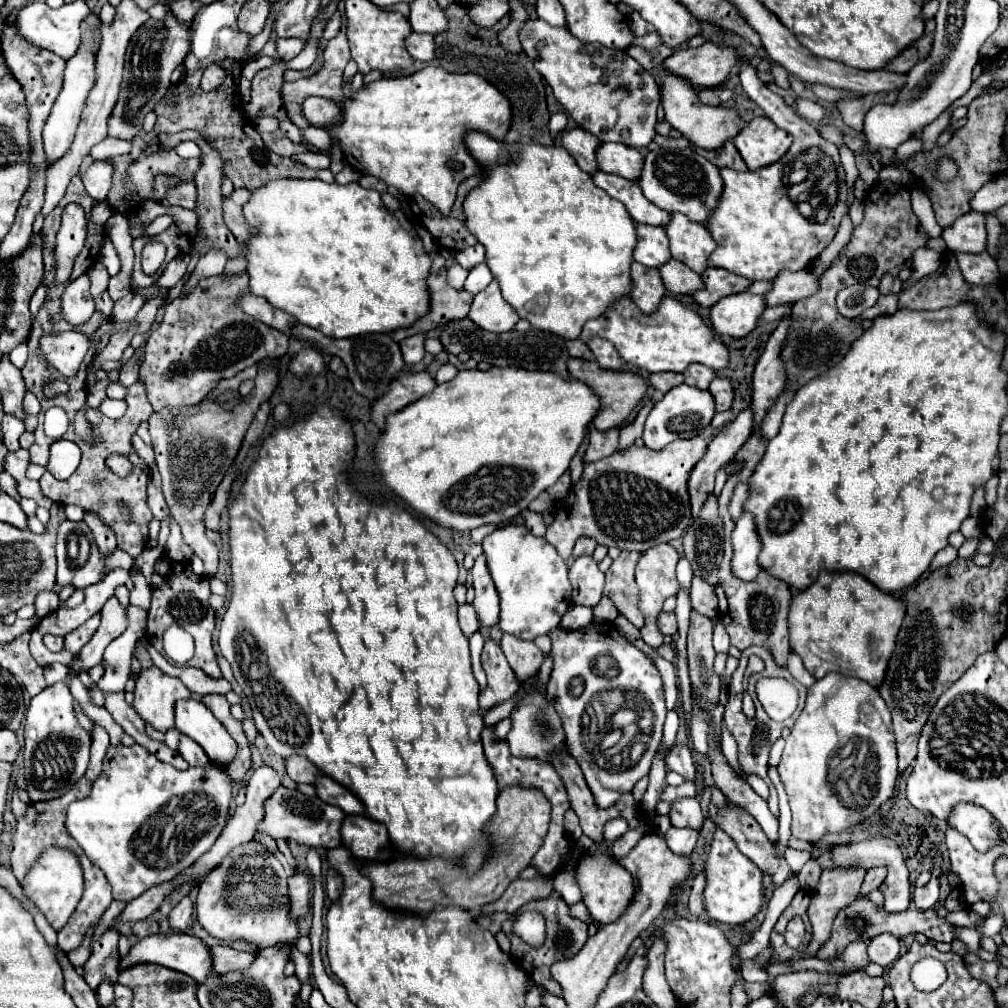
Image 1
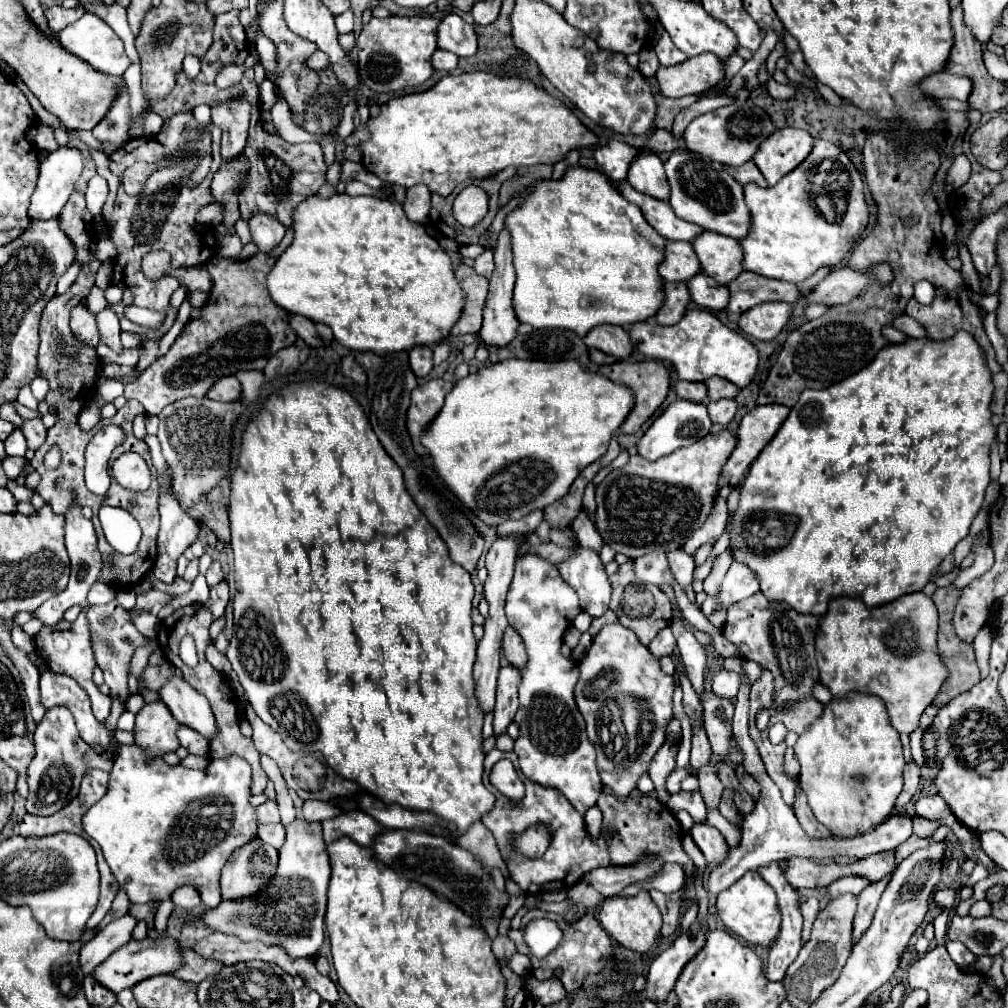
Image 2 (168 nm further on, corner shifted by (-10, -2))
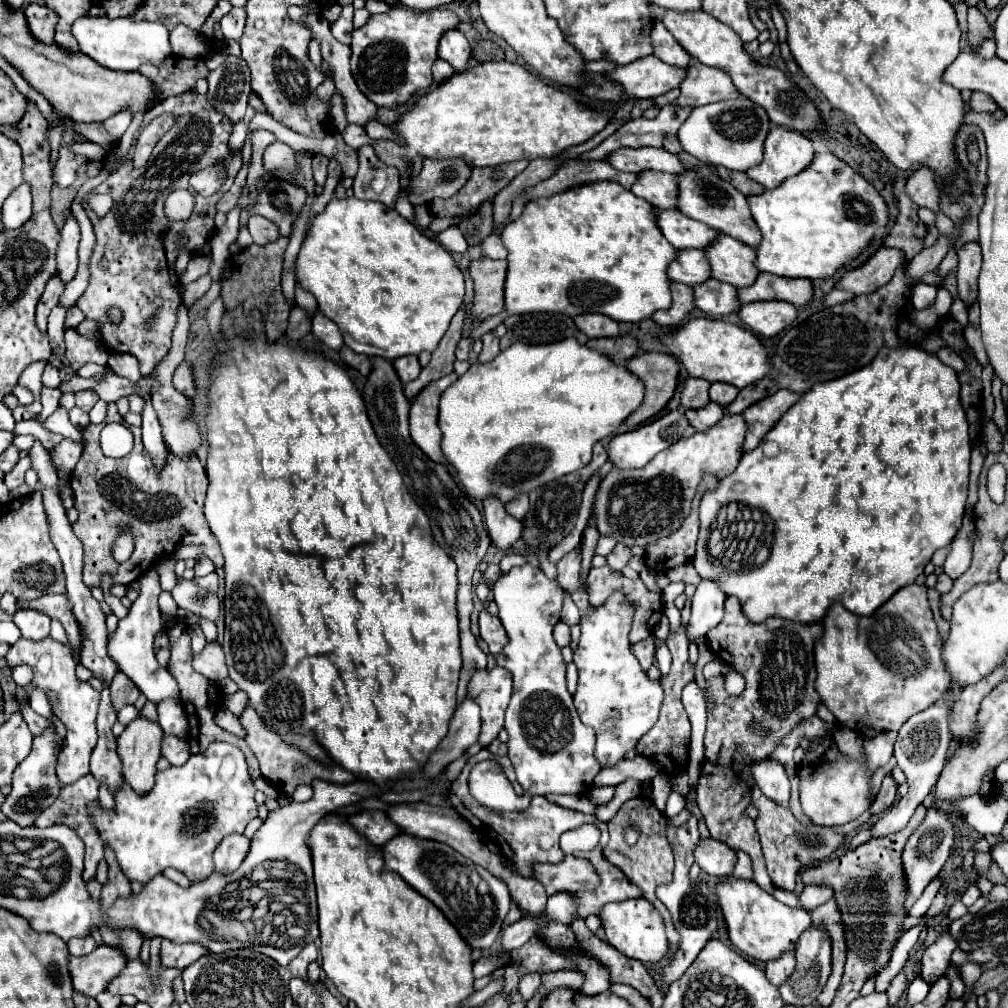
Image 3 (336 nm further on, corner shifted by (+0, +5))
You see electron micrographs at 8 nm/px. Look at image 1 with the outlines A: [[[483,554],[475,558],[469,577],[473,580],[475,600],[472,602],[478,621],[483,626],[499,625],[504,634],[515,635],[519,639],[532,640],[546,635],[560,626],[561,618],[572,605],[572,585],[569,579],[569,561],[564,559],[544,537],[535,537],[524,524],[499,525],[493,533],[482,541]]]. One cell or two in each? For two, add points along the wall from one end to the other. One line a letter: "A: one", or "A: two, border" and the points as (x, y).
A: two, border (484, 553), (486, 569), (499, 600), (498, 623)

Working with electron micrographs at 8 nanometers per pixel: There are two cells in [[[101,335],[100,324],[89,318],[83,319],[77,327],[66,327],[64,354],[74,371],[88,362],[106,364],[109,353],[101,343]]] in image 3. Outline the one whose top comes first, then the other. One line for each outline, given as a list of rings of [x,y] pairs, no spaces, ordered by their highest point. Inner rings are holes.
[[[85,318],[79,325],[77,325],[76,329],[77,332],[80,332],[81,335],[85,335],[85,337],[89,339],[101,340],[102,333],[100,324],[97,323],[97,320]]]
[[[66,327],[64,332],[65,358],[74,371],[84,364],[99,363],[105,365],[109,353],[98,339],[89,339],[77,332],[76,327]]]

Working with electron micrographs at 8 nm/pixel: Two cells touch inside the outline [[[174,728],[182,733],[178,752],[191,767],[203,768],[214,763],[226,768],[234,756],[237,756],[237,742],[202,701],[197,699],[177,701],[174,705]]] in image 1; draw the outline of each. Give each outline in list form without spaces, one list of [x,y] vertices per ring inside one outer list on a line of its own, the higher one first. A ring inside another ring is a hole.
[[[177,701],[174,705],[174,728],[197,742],[214,765],[226,768],[237,756],[237,742],[202,701]]]
[[[181,735],[178,752],[191,767],[203,768],[206,767],[206,765],[210,765],[209,756],[206,755],[203,748],[186,735]]]

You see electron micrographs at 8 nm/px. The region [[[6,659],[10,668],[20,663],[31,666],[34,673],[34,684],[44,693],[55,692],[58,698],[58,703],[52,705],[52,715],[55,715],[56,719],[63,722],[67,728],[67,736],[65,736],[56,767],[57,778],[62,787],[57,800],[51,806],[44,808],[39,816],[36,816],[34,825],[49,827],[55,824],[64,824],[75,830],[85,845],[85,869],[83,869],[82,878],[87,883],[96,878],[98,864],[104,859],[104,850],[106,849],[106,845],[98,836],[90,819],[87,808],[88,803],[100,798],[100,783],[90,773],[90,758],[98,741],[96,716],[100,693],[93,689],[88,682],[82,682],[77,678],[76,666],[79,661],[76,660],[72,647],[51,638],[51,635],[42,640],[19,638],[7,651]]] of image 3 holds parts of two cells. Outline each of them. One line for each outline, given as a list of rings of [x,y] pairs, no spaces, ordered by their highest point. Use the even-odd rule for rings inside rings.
[[[51,635],[42,640],[19,638],[7,651],[6,659],[10,668],[20,663],[31,666],[34,684],[44,693],[49,691],[56,693],[58,703],[52,705],[52,715],[67,728],[56,773],[60,785],[73,784],[81,779],[81,776],[90,773],[90,758],[98,741],[96,716],[100,693],[88,682],[82,682],[77,678],[76,666],[79,661],[76,660],[72,647],[51,638]]]
[[[85,774],[85,776],[81,776],[81,779],[73,782],[73,784],[62,785],[57,800],[55,800],[51,806],[44,808],[41,814],[34,819],[34,825],[38,827],[64,824],[75,830],[75,833],[81,838],[81,841],[84,842],[85,845],[85,869],[83,869],[82,878],[86,883],[96,878],[98,864],[104,859],[104,850],[106,849],[106,845],[104,845],[101,837],[98,836],[97,830],[90,819],[87,808],[88,803],[97,801],[98,798],[100,798],[99,789],[100,783],[93,777],[93,774]]]

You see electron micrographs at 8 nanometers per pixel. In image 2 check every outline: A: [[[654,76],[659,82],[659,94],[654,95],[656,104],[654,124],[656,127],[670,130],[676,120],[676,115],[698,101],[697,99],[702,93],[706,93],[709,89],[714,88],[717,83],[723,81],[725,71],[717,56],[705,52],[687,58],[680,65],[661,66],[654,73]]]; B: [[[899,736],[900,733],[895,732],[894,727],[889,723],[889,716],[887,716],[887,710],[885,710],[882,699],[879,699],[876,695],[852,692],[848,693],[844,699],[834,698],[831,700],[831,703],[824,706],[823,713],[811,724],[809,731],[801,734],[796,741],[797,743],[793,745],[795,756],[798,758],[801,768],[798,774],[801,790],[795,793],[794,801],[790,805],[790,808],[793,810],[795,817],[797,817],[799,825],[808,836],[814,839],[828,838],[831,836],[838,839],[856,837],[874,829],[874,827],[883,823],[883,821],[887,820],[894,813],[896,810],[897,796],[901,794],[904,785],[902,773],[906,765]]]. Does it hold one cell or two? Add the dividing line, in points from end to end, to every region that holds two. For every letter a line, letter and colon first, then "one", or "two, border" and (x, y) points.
A: two, border (659, 94), (664, 97), (698, 96)
B: two, border (801, 789), (812, 814), (832, 835)

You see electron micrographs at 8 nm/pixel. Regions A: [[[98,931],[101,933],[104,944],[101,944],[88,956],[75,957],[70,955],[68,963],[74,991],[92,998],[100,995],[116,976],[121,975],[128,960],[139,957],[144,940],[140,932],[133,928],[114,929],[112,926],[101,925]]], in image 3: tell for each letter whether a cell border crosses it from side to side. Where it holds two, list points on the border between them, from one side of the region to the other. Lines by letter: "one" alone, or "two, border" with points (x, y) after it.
A: two, border (104, 943), (118, 947), (128, 959)

